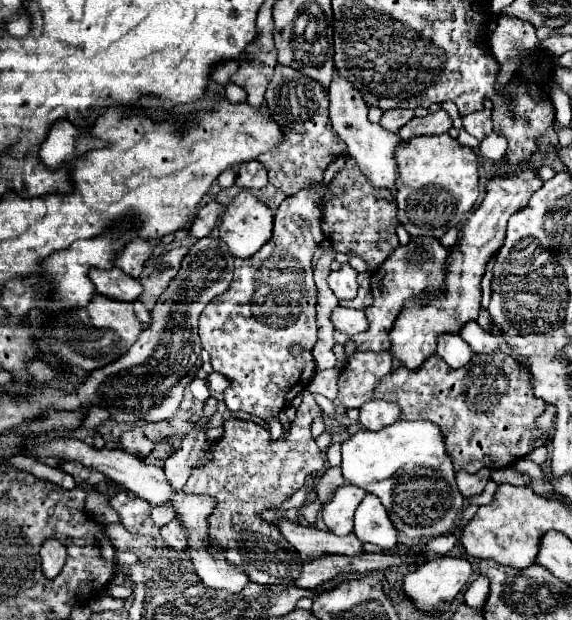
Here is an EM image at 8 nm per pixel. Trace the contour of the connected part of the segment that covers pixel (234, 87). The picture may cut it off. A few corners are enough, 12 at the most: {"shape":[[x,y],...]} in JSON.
{"shape":[[238,84],[226,86],[226,98],[232,104],[246,102],[246,92]]}

